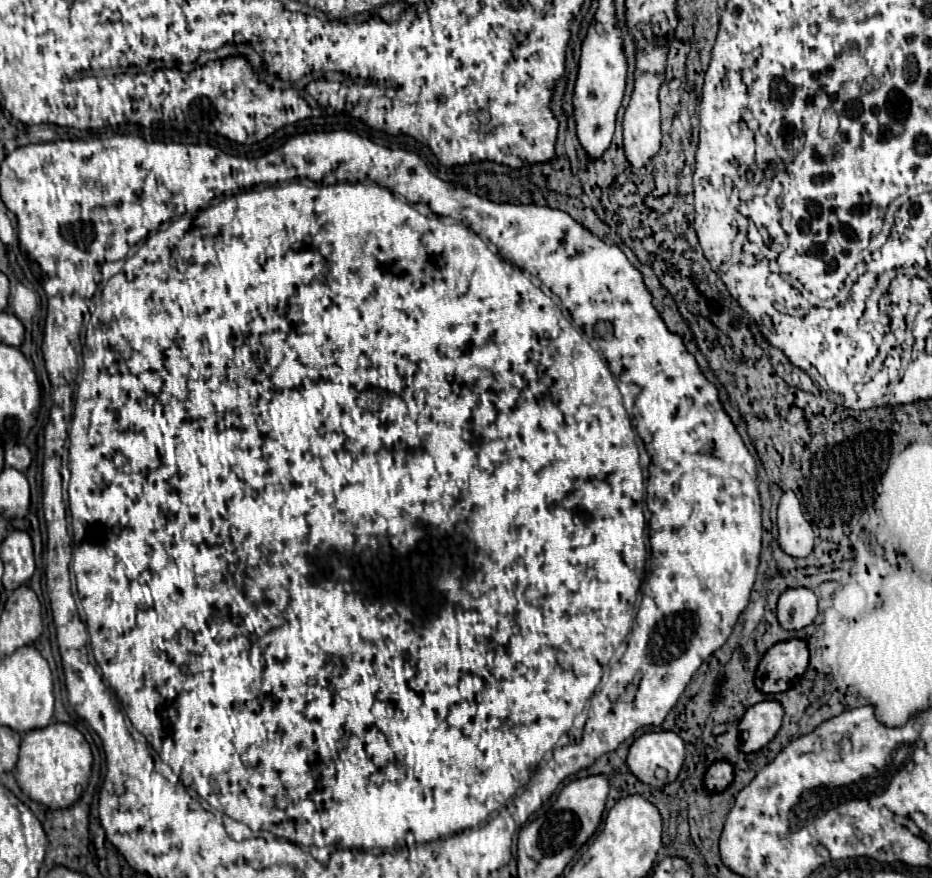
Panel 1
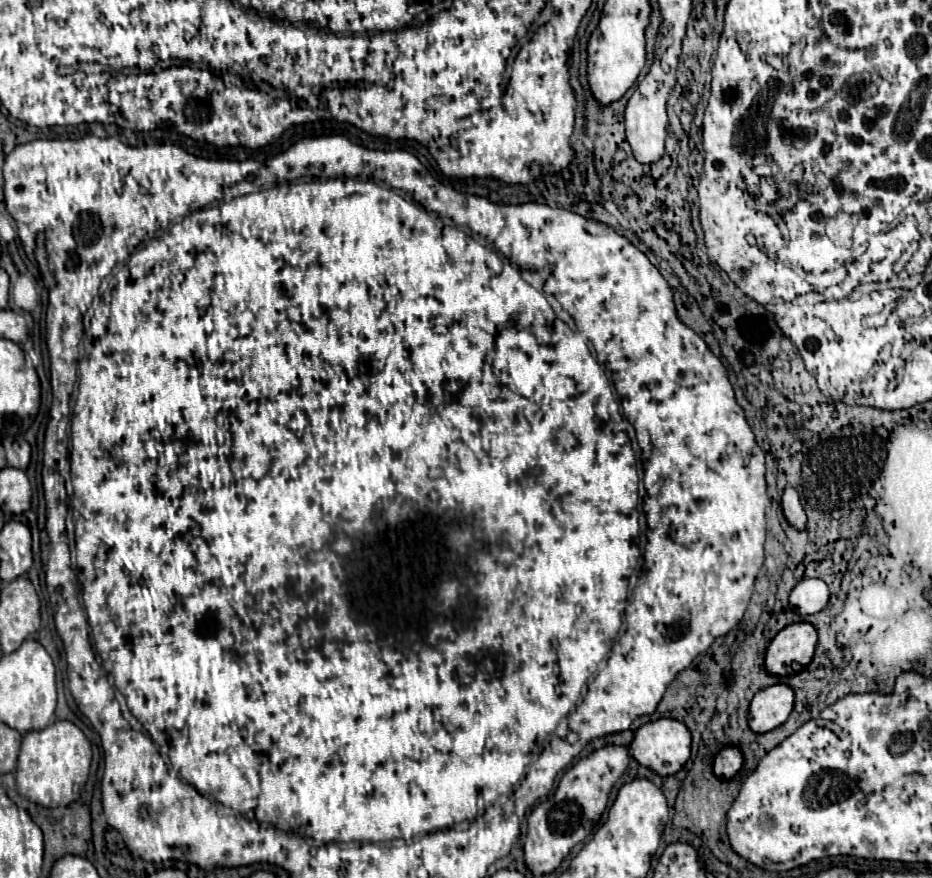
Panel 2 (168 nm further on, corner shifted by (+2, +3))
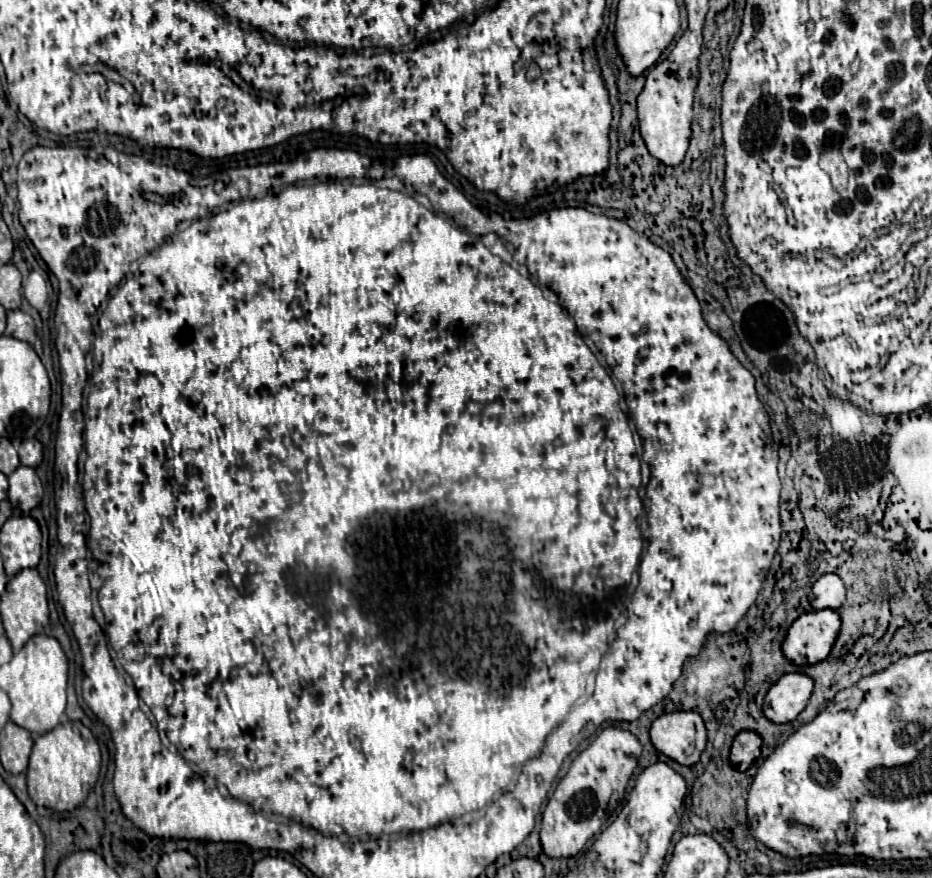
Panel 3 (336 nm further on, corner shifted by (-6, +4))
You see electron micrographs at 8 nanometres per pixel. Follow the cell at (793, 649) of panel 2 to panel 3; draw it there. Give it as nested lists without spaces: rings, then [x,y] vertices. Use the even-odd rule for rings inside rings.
[[[830,608],[802,614],[788,630],[782,644],[784,656],[798,666],[824,660],[836,642],[840,624],[838,612]]]

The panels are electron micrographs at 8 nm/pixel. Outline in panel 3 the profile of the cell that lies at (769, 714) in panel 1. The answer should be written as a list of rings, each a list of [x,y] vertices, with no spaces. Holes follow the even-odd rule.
[[[802,672],[784,674],[766,694],[764,716],[776,724],[792,722],[806,708],[812,688],[810,676]]]

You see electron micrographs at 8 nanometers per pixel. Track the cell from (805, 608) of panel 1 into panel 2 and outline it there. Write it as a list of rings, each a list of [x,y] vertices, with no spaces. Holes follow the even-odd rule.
[[[802,579],[790,591],[790,609],[798,615],[814,615],[828,603],[828,587],[822,579]]]

